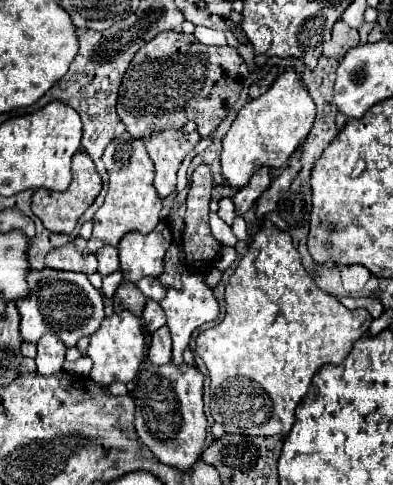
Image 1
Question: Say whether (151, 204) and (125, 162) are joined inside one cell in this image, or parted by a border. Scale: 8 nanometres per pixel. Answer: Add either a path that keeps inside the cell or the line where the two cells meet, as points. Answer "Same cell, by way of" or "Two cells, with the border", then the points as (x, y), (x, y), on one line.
Same cell, by way of (147, 188), (133, 178)

